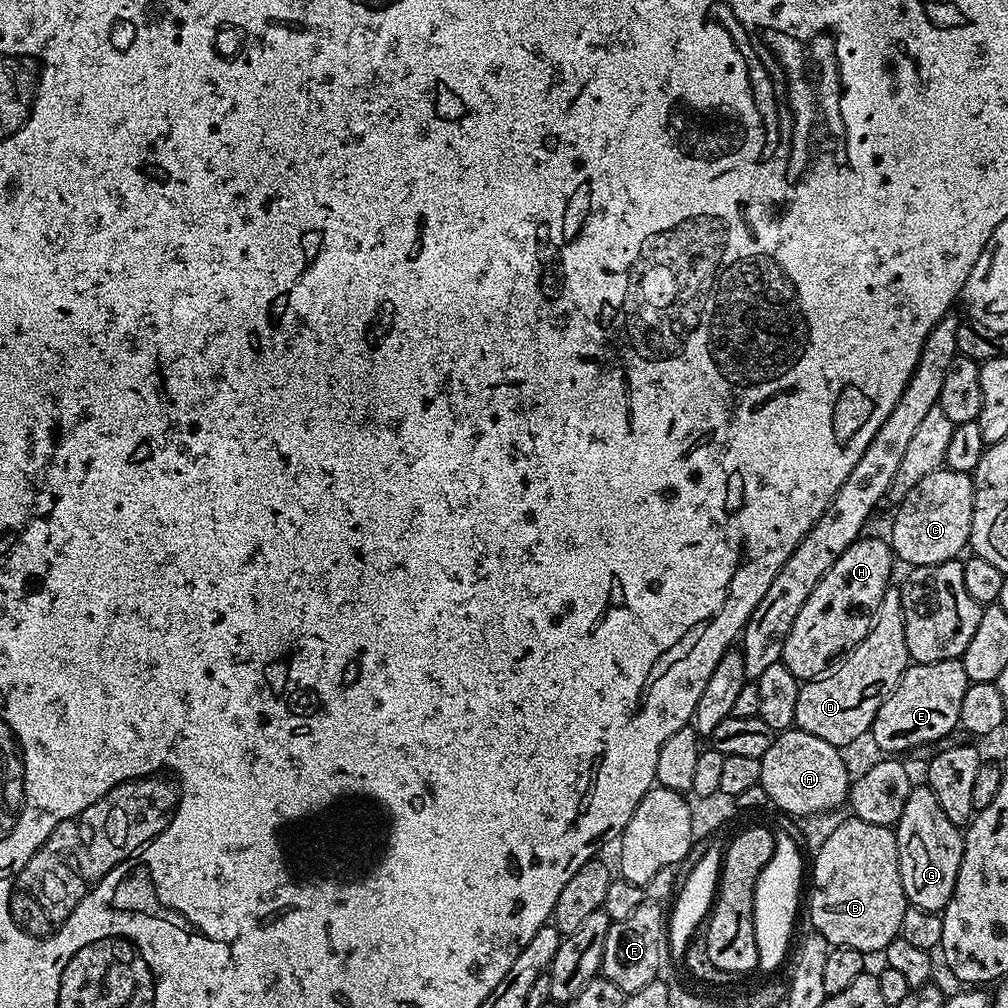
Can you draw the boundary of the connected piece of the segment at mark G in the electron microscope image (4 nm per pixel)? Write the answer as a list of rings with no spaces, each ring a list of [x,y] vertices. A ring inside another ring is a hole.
[[[927,786],[913,787],[906,806],[902,809],[902,818],[894,825],[896,845],[900,855],[900,877],[902,890],[909,905],[927,912],[943,913],[945,906],[954,894],[954,882],[964,853],[964,837],[961,829],[938,806]]]

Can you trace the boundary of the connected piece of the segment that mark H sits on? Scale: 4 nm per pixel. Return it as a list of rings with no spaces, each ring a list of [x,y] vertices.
[[[861,538],[849,546],[845,552],[826,570],[826,574],[814,586],[810,598],[798,610],[798,618],[794,618],[794,626],[784,643],[784,654],[782,663],[794,674],[796,679],[801,682],[818,680],[822,676],[835,670],[841,661],[841,657],[852,651],[857,644],[866,638],[866,634],[872,628],[872,621],[875,617],[878,606],[886,594],[886,590],[893,583],[892,564],[894,565],[894,553],[891,543],[884,540],[867,540]]]

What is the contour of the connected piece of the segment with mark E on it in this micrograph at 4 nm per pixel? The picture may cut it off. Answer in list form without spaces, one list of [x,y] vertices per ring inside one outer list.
[[[963,659],[943,660],[929,664],[909,663],[898,686],[888,695],[886,702],[882,702],[870,729],[870,740],[873,740],[884,754],[900,754],[896,752],[908,751],[911,753],[924,744],[935,745],[943,741],[944,737],[951,736],[957,731],[962,714],[962,697],[966,695],[969,683]]]

